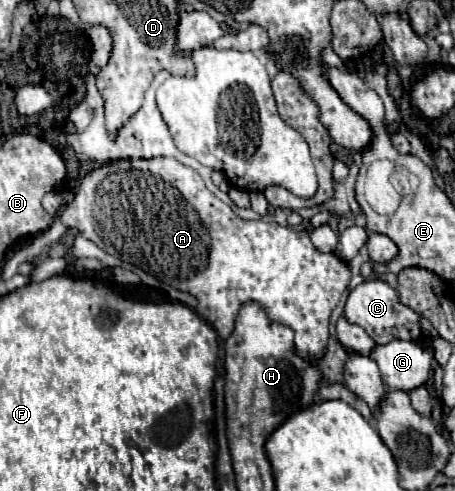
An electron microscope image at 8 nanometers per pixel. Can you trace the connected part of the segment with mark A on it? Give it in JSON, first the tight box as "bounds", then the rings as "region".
{"bounds":[61,159,351,365],"region":[[[119,159],[87,173],[75,199],[63,209],[61,221],[87,235],[109,255],[131,263],[159,281],[197,297],[197,313],[213,325],[221,339],[227,339],[235,327],[239,309],[247,303],[259,303],[271,321],[295,331],[293,351],[317,365],[325,355],[329,341],[329,317],[337,307],[345,287],[351,281],[351,267],[335,253],[321,253],[313,247],[307,229],[291,229],[261,219],[247,221],[233,213],[229,205],[217,199],[203,183],[197,171],[181,165],[177,159]]]}

